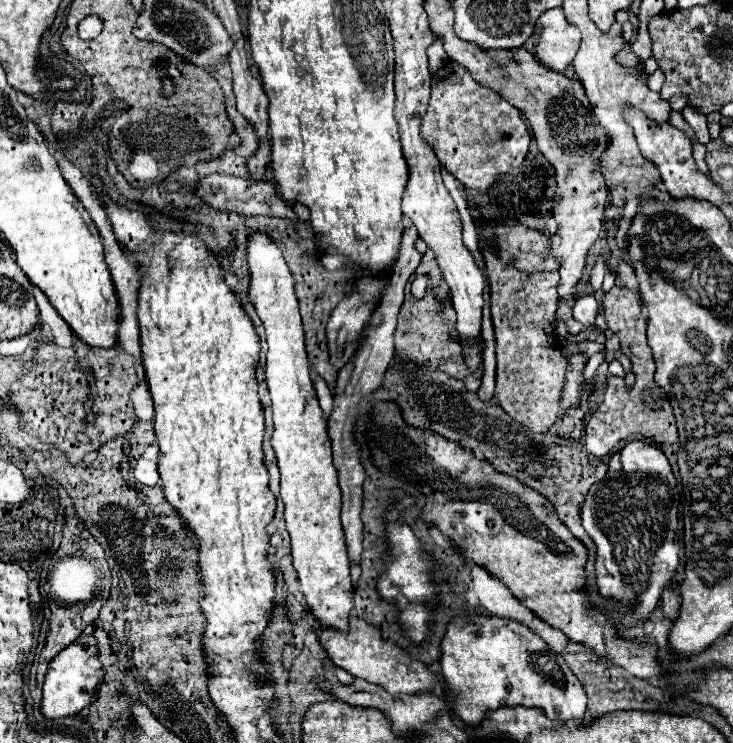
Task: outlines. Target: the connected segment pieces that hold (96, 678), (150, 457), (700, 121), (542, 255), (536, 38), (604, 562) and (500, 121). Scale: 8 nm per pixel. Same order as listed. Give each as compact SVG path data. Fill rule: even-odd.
M93 636L77 638L73 644L69 644L65 650L61 650L49 662L49 670L45 674L45 684L43 684L41 714L47 720L55 720L55 718L75 716L75 714L83 712L91 702L95 702L101 680L103 680L103 670L101 670L99 658L97 658L95 638Z
M149 444L147 450L143 452L143 456L137 460L135 470L133 470L137 482L141 482L145 486L155 486L159 482L157 454L159 454L159 446L157 444Z
M685 106L685 108L683 108L683 118L687 118L687 123L693 129L698 142L707 145L711 140L707 117L699 114L695 108Z
M497 226L495 238L501 260L519 268L521 272L535 274L559 268L559 264L555 264L555 258L551 258L549 254L549 238L533 228Z
M553 8L551 12L543 12L533 36L523 44L523 48L535 54L543 66L563 72L573 62L579 44L579 28L563 16L563 8Z
M631 440L619 452L611 454L609 472L605 480L593 484L585 496L585 502L581 506L581 520L585 532L591 536L591 540L597 546L597 554L595 554L597 590L603 598L613 598L615 602L621 604L621 624L625 628L631 628L639 620L649 618L649 614L657 608L663 590L671 584L675 576L675 570L679 566L677 512L679 512L679 492L677 492L677 480L673 476L671 464L661 452L661 448L645 440ZM629 598L643 598L643 600L635 602L627 610Z
M453 60L433 74L431 102L421 130L423 138L435 148L443 168L463 186L479 192L487 192L501 174L517 168L531 142L523 112L503 100L499 92L475 82L467 68Z

